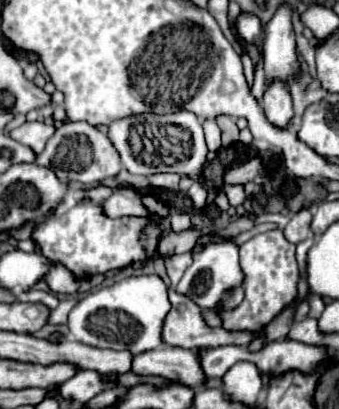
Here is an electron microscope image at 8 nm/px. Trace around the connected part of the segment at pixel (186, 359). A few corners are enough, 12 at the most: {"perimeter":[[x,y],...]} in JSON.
{"perimeter":[[154,348],[132,358],[138,376],[202,388],[194,350]]}

